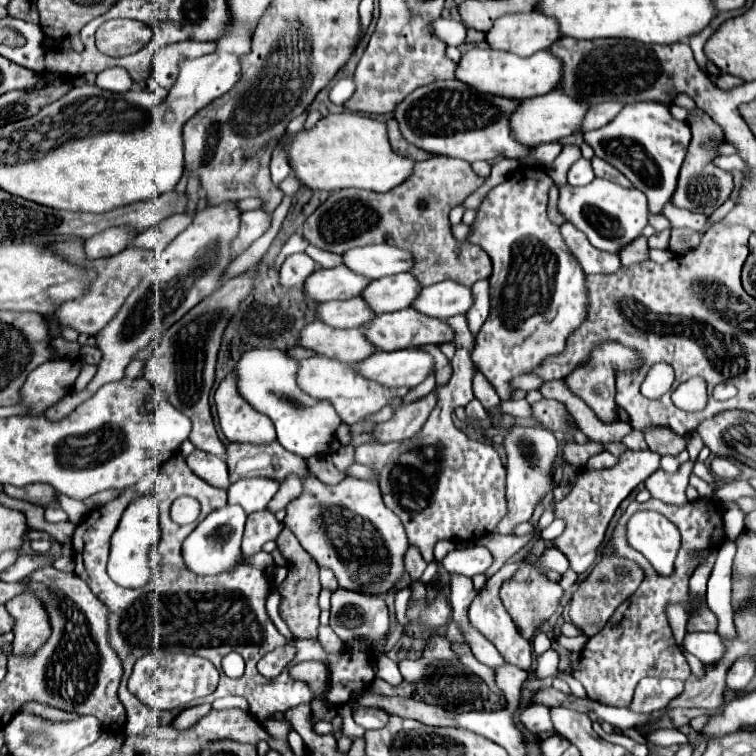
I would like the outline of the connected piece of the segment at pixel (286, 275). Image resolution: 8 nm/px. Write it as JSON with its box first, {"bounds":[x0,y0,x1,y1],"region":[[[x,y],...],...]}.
{"bounds":[279,253,315,291],"region":[[[295,253],[295,255],[289,255],[285,259],[285,263],[281,265],[281,273],[279,273],[279,283],[281,287],[287,291],[287,289],[297,289],[297,287],[303,287],[307,277],[311,273],[315,273],[315,261],[307,255],[307,253]]]}

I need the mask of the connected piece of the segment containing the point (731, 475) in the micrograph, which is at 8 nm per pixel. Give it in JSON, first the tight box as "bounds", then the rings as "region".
{"bounds":[709,457,741,481],"region":[[[713,457],[709,467],[711,467],[711,473],[723,481],[731,481],[731,479],[735,481],[741,477],[741,469],[737,467],[737,463],[727,457]]]}

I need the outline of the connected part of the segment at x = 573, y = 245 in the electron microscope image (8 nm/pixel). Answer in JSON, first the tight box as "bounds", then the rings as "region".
{"bounds":[561,223,623,275],"region":[[[563,223],[561,235],[577,257],[577,261],[581,263],[585,275],[613,275],[623,267],[619,255],[609,255],[605,251],[595,249],[585,237],[585,233],[579,231],[573,223]]]}

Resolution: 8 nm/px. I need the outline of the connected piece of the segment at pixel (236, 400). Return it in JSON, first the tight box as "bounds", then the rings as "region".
{"bounds":[215,371,275,443],"region":[[[235,371],[219,383],[215,391],[215,405],[219,425],[229,441],[237,443],[271,443],[275,439],[275,427],[271,419],[255,411],[237,389]]]}

